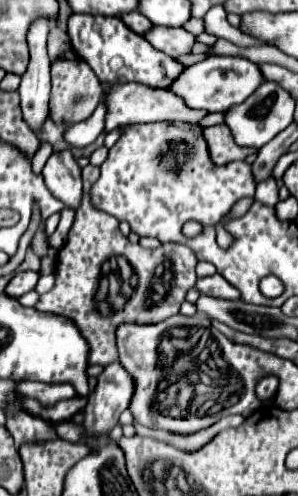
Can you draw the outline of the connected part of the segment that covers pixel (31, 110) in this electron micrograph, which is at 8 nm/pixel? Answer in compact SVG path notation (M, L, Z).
M39 16L31 22L27 32L27 44L31 50L31 62L27 72L21 78L19 96L23 120L29 128L41 128L49 114L49 92L51 92L51 60L47 56L47 34L49 20Z

